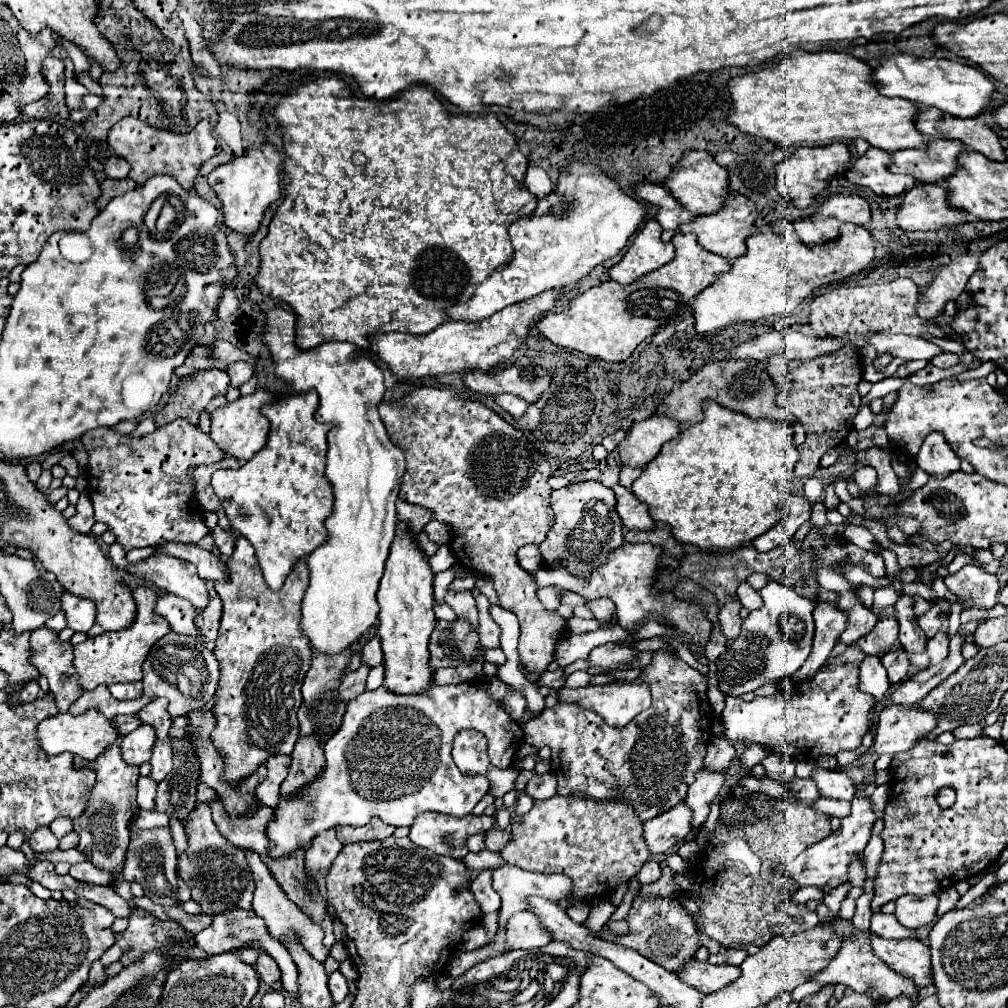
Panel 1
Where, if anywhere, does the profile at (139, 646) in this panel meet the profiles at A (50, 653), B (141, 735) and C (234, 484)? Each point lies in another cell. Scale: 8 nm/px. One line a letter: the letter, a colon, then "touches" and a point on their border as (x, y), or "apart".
A: touches (77, 671)
B: apart
C: apart

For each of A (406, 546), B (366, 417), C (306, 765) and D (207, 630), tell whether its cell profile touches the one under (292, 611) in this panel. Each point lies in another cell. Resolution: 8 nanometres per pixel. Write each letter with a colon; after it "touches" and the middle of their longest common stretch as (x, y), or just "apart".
A: apart
B: touches (301, 603)
C: touches (294, 744)
D: touches (221, 612)

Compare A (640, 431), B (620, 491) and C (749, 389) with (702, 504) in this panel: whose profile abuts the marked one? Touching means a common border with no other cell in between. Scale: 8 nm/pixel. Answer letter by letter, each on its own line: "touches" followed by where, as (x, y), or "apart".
A: touches (662, 446)
B: touches (644, 503)
C: touches (724, 407)

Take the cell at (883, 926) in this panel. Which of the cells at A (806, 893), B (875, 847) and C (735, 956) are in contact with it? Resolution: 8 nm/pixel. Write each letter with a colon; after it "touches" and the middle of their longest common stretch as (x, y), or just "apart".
A: apart
B: touches (869, 921)
C: apart

